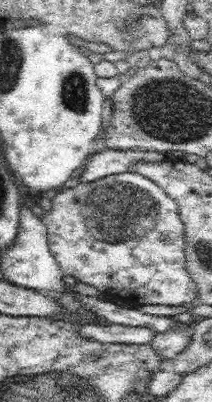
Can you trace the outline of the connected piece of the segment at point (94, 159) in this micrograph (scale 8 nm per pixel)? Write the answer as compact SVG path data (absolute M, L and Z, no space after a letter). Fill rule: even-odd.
M102 149L100 151L93 151L89 155L86 168L80 177L81 181L90 183L118 173L130 172L138 161L156 163L164 161L166 158L167 152Z

